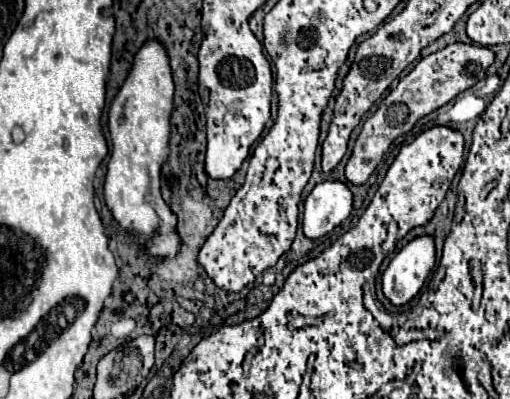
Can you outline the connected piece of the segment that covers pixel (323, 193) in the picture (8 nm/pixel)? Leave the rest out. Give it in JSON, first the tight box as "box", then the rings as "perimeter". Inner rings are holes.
{"box":[304,182,352,240],"perimeter":[[[320,182],[304,202],[304,236],[310,240],[322,238],[352,212],[352,192],[342,182]]]}

